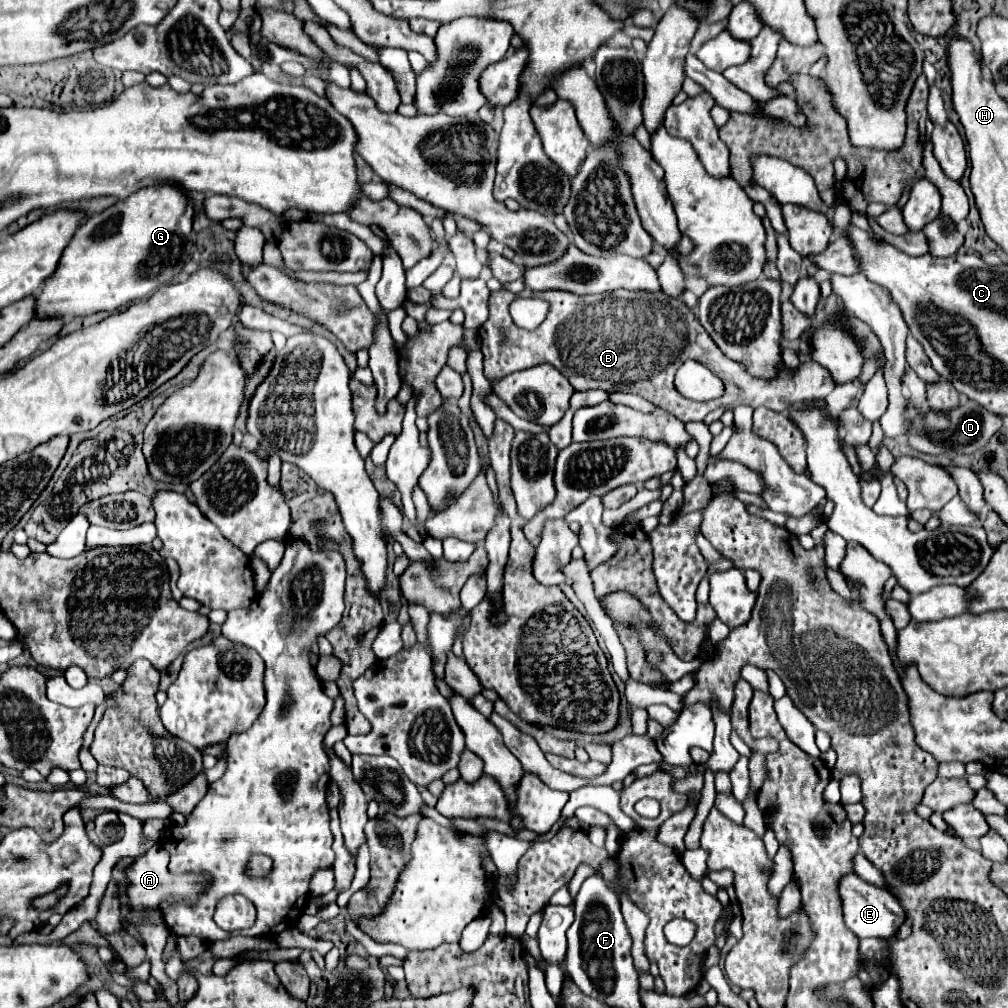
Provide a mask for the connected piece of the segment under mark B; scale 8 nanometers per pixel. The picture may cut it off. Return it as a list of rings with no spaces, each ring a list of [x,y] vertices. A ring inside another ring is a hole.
[[[508,290],[490,294],[490,318],[480,328],[484,374],[490,382],[510,372],[548,362],[570,380],[574,390],[602,388],[606,392],[616,392],[618,386],[624,384],[628,392],[650,400],[684,424],[690,420],[704,420],[704,416],[718,406],[736,408],[746,404],[752,408],[766,406],[774,412],[784,412],[788,406],[804,400],[822,400],[838,386],[824,366],[808,358],[800,360],[796,370],[782,364],[778,376],[772,380],[752,376],[744,364],[730,360],[720,352],[696,320],[694,312],[690,312],[682,300],[674,300],[664,292],[618,290],[612,294],[580,296],[566,290],[530,290],[530,294],[550,302],[550,312],[536,330],[518,328],[510,318],[508,306],[516,294]],[[688,358],[698,360],[724,382],[724,394],[720,398],[694,402],[680,396],[674,388],[672,374],[676,374],[680,364]]]

